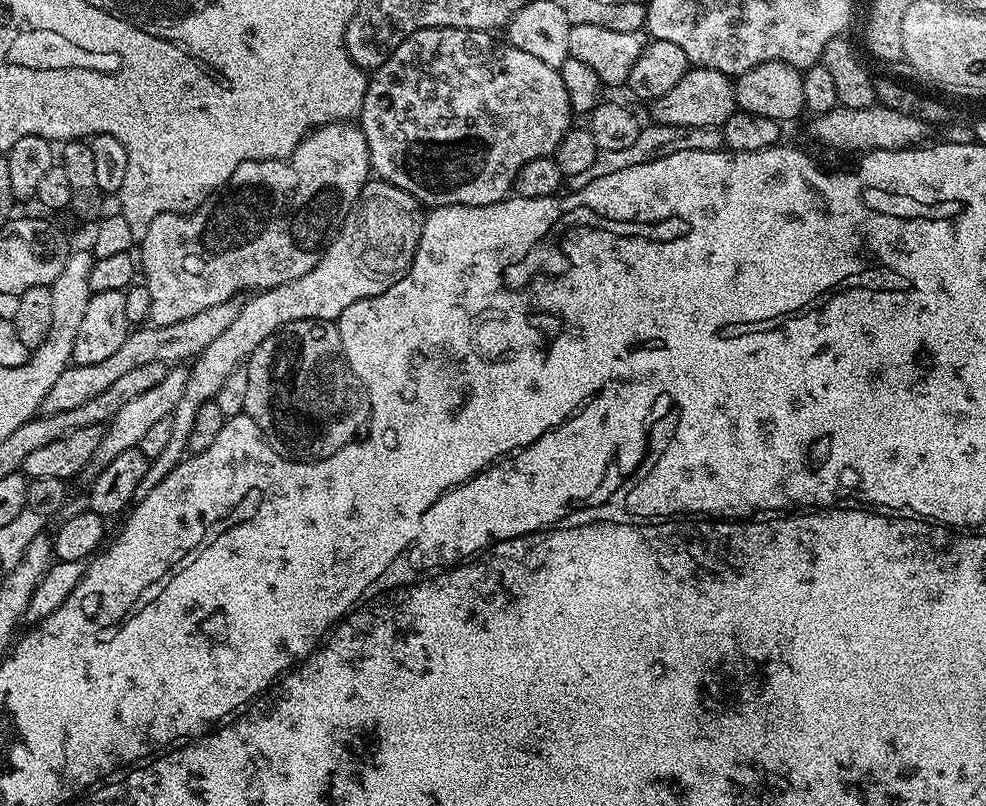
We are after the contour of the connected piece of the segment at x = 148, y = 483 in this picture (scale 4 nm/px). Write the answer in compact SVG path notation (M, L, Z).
M379 178L369 179L360 191L360 199L348 211L338 234L314 270L294 282L249 295L240 305L238 318L234 318L230 327L191 361L186 390L182 390L182 399L170 417L170 442L163 448L162 454L158 454L158 458L150 461L146 474L142 474L137 497L150 494L150 490L154 490L154 486L158 486L158 482L162 482L162 478L166 478L166 474L170 474L170 470L185 459L198 410L215 401L218 390L222 390L222 382L226 382L226 378L230 378L230 374L234 374L254 354L254 350L258 350L258 346L270 338L270 334L292 320L339 321L341 314L354 306L354 302L382 294L390 290L394 282L401 280L408 273L422 238L425 215L420 201L406 190Z

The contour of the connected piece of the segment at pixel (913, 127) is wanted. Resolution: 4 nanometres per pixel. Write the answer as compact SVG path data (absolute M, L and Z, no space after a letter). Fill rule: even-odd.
M874 103L869 108L841 108L837 106L829 112L822 112L811 117L812 136L820 144L833 148L836 152L877 152L878 150L898 150L915 148L925 143L924 135L930 131L929 125L908 113L896 109L884 108Z

